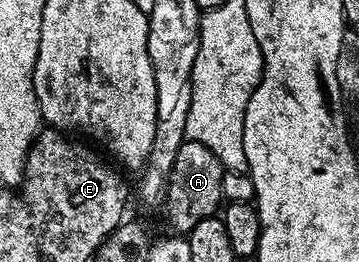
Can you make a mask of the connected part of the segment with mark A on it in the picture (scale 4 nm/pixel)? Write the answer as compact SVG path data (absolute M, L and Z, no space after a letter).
M185 140L184 145L178 151L178 159L174 163L174 171L170 171L168 189L164 193L162 210L164 217L173 234L186 235L202 219L217 216L221 212L224 192L222 191L222 179L226 170L224 164L216 158L214 151L202 147L202 143L194 143Z

